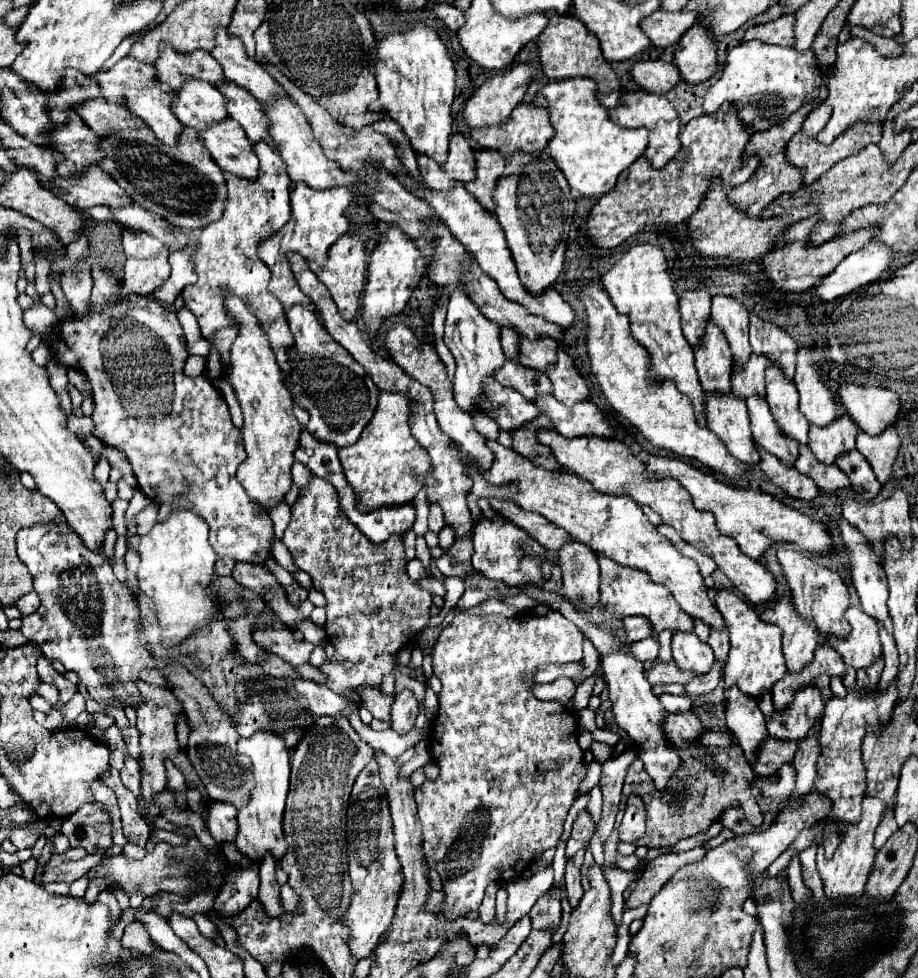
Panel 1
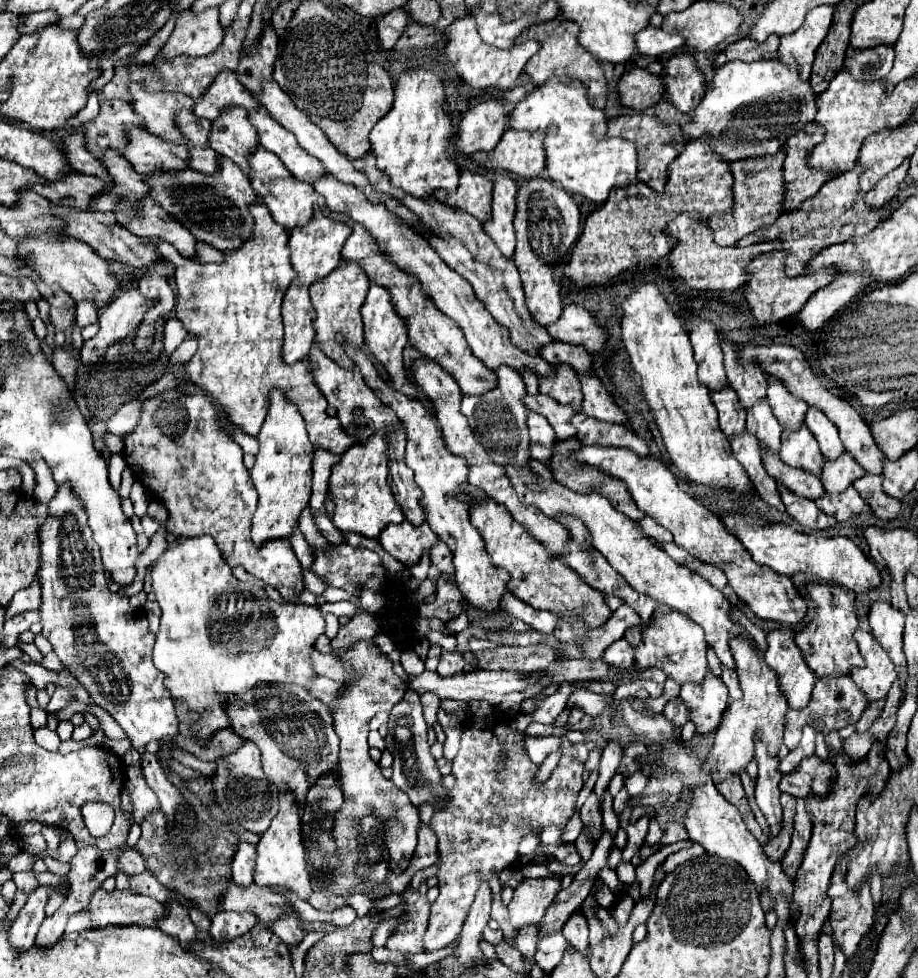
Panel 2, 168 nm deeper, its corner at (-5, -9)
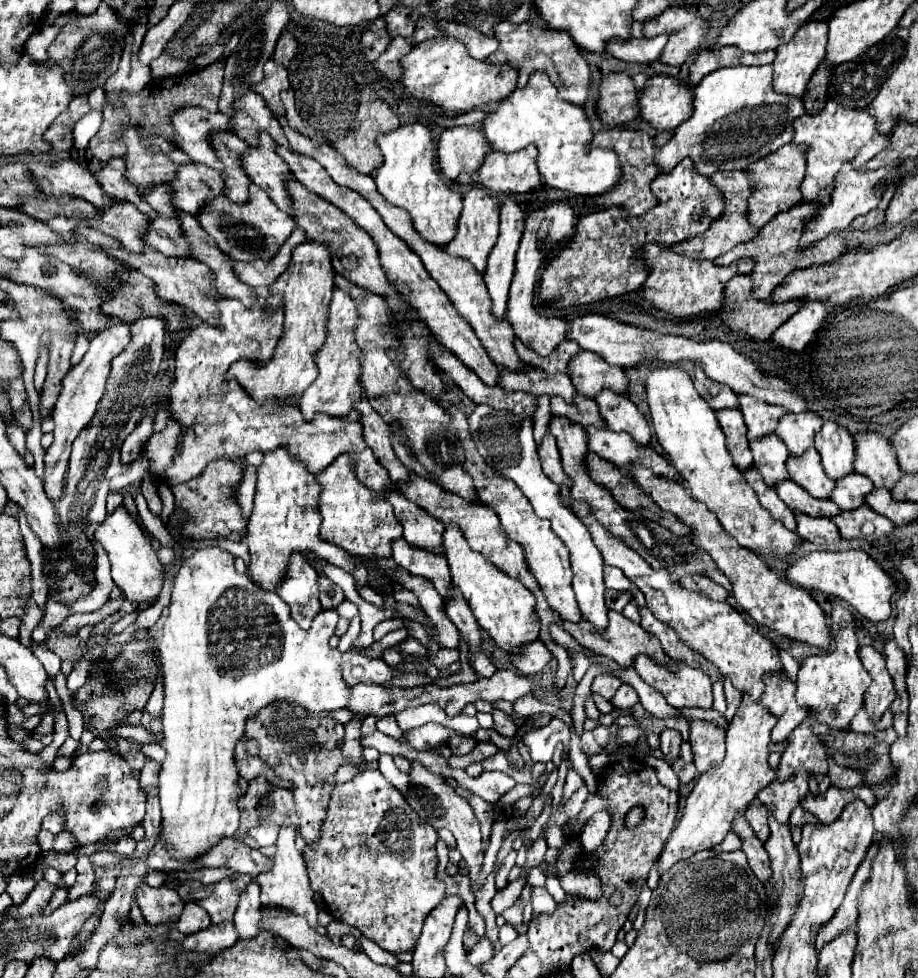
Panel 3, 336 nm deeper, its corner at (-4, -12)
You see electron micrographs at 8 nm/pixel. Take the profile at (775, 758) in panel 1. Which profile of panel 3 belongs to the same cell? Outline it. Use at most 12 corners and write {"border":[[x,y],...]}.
{"border":[[869,786],[807,792],[801,806],[819,822],[831,824],[855,798],[873,806]]}

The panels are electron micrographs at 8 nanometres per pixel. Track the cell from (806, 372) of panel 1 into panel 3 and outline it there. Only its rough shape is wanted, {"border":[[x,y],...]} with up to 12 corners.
{"border":[[823,422],[815,448],[829,478],[853,472],[853,438]]}

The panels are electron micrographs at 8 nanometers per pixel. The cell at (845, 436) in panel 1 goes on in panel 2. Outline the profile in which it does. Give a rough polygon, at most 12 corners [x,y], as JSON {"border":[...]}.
{"border":[[848,453],[826,461],[822,485],[846,491],[866,473]]}

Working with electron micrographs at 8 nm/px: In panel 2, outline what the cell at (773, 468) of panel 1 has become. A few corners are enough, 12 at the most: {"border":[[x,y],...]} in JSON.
{"border":[[778,485],[786,513],[808,531],[836,525],[814,501]]}

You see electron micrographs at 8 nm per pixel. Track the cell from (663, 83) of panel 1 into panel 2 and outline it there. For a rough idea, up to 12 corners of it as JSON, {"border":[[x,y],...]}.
{"border":[[626,71],[616,85],[628,109],[648,109],[664,95],[662,77]]}

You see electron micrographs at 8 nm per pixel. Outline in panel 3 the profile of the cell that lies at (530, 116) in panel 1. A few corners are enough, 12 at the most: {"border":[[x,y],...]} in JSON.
{"border":[[537,148],[489,152],[477,172],[495,194],[541,184]]}

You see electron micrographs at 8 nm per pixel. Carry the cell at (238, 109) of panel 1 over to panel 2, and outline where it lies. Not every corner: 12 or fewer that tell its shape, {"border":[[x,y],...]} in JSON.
{"border":[[264,107],[250,111],[260,145],[300,181],[326,173]]}

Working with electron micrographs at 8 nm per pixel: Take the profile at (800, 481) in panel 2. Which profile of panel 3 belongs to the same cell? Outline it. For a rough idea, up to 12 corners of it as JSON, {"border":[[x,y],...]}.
{"border":[[793,480],[777,482],[775,492],[791,510],[809,516],[839,512],[833,500],[813,498]]}

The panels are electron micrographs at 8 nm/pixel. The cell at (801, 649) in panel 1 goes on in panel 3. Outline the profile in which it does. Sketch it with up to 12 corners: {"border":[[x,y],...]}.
{"border":[[785,670],[767,672],[761,702],[779,716],[771,736],[783,742],[809,714]]}

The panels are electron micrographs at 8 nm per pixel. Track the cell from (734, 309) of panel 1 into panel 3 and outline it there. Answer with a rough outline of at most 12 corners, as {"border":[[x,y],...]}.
{"border":[[739,394],[749,440],[773,432],[787,412]]}

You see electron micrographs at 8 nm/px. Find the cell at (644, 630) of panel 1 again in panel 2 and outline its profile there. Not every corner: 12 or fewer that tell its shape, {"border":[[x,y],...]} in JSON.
{"border":[[618,639],[602,661],[618,671],[634,665],[634,647]]}

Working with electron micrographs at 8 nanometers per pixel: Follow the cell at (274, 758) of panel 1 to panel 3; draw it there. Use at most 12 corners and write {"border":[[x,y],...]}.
{"border":[[281,826],[271,870],[261,872],[263,906],[281,906],[317,926],[317,902],[295,846]]}

